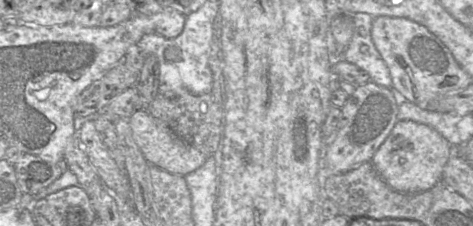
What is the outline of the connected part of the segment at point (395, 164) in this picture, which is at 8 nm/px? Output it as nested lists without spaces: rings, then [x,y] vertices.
[[[401,120],[397,121],[386,140],[378,148],[371,163],[392,189],[404,194],[414,194],[430,190],[442,182],[444,167],[453,154],[456,154],[454,147],[435,129],[415,121]]]

